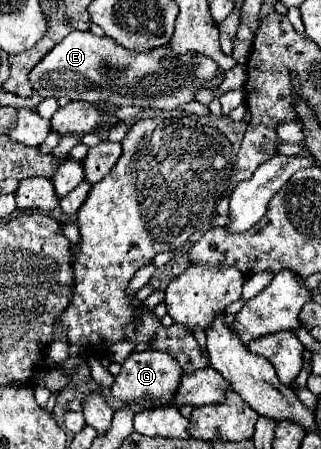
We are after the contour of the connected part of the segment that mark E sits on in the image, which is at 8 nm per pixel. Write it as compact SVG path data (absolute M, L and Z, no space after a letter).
M74 31L34 67L30 81L44 99L66 95L68 99L82 99L94 105L136 105L154 111L172 111L194 101L196 91L212 83L218 73L218 63L198 53L170 57L168 47L138 53L120 47L106 35L98 37L90 31Z

